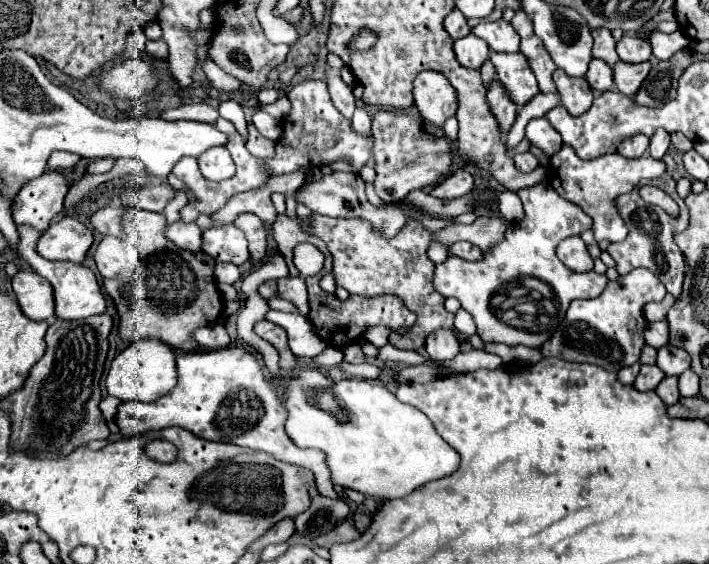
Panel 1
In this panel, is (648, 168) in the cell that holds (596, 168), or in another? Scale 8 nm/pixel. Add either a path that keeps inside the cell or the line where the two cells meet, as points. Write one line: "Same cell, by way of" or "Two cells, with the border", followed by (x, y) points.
Same cell, by way of (598, 170), (619, 174), (639, 165)

